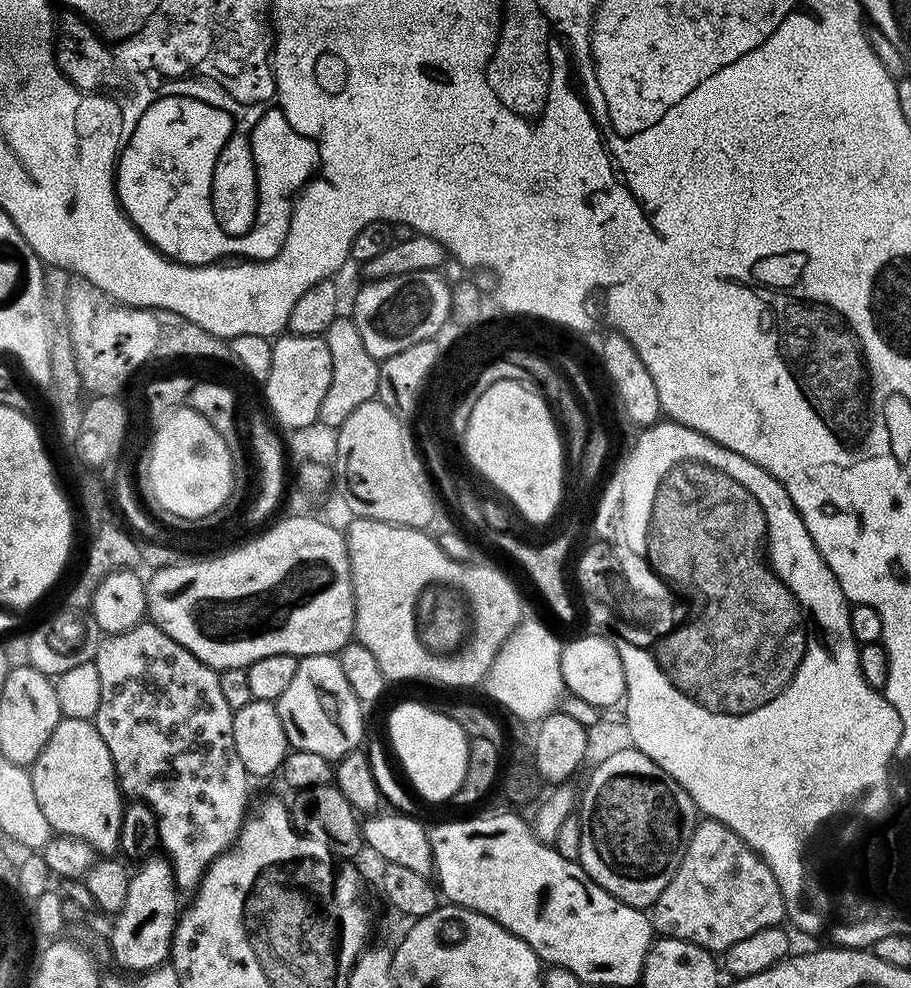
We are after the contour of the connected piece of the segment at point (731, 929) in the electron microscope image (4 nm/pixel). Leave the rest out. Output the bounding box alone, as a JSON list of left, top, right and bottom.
[650,818,786,954]

